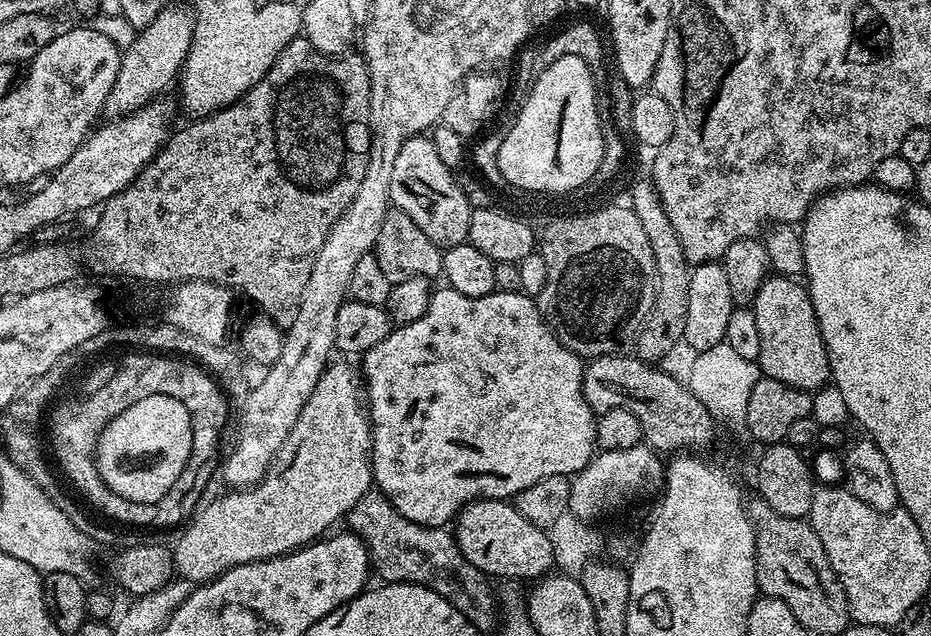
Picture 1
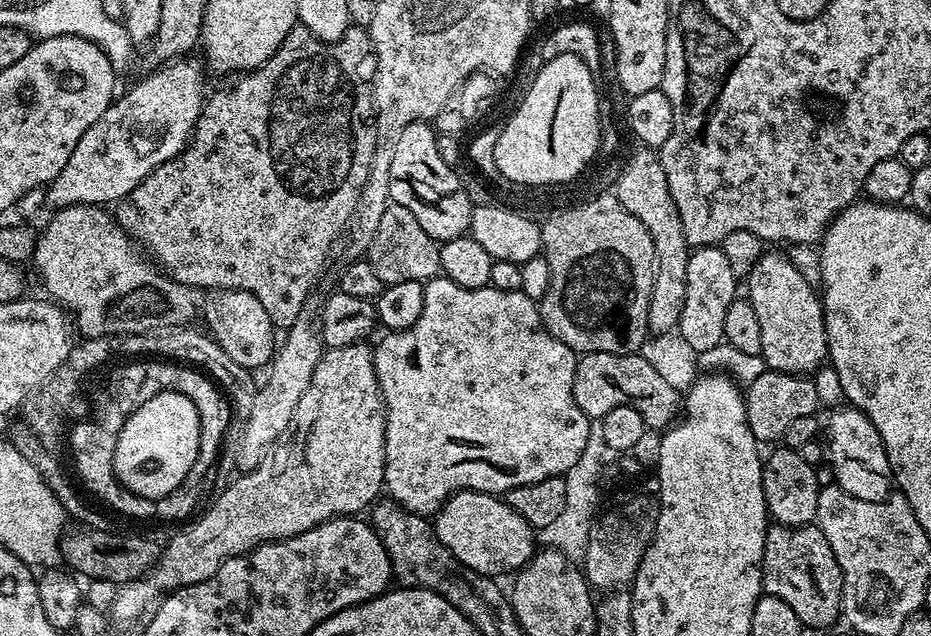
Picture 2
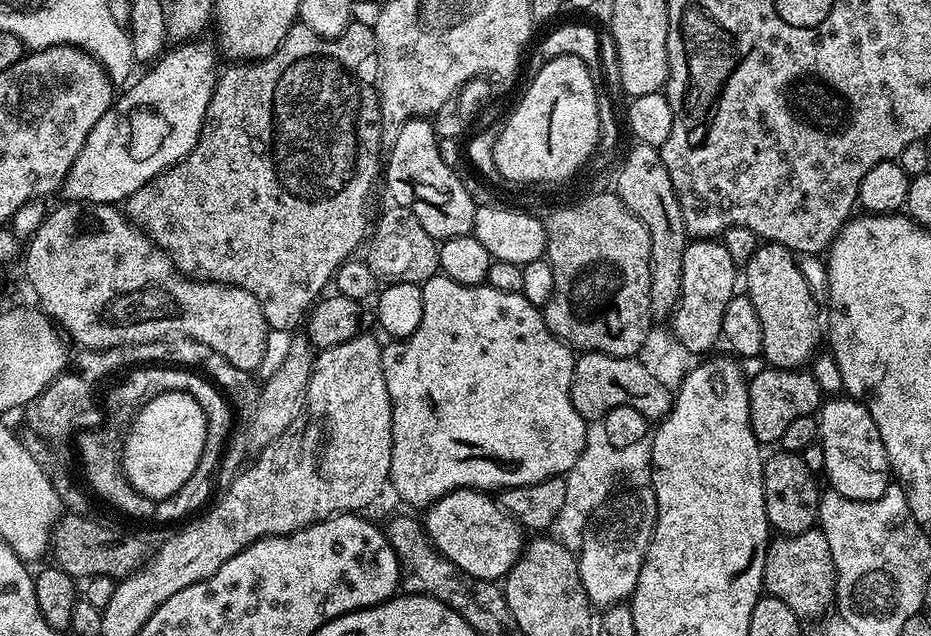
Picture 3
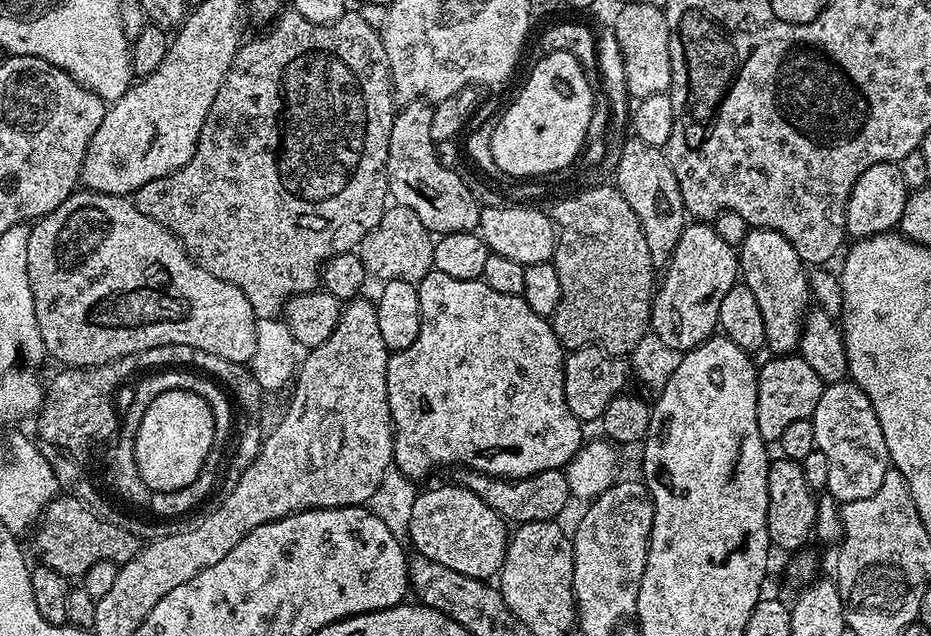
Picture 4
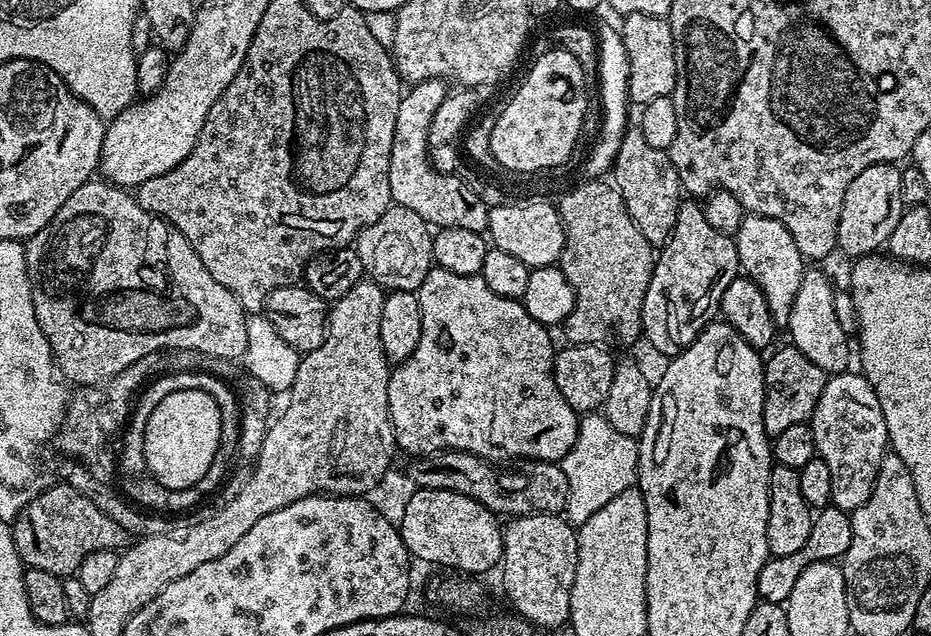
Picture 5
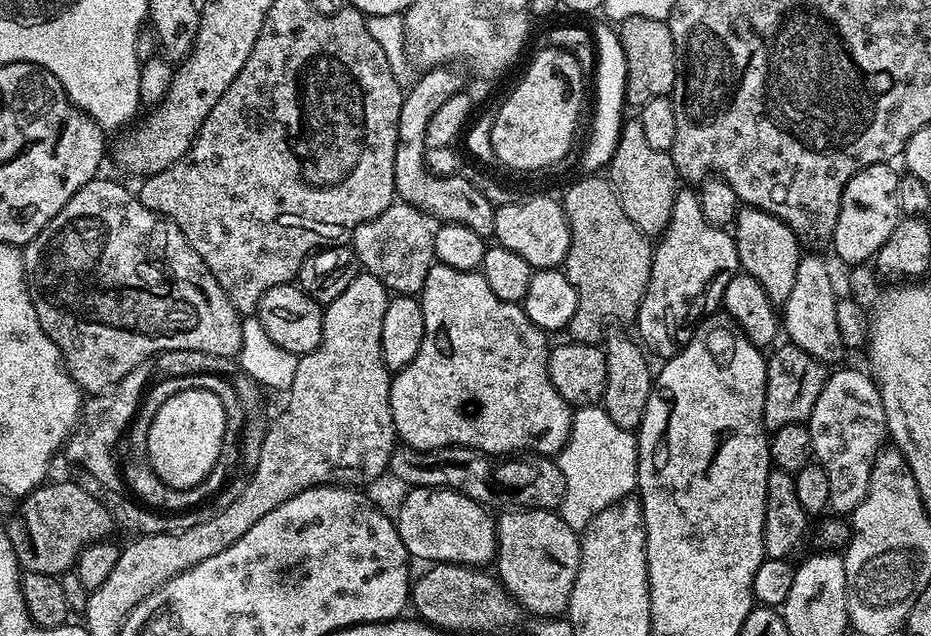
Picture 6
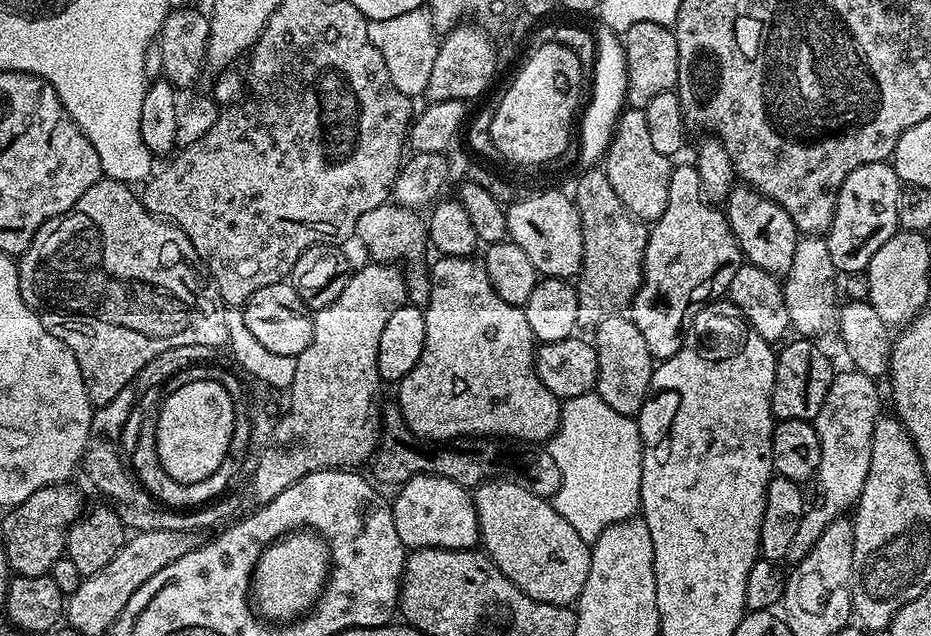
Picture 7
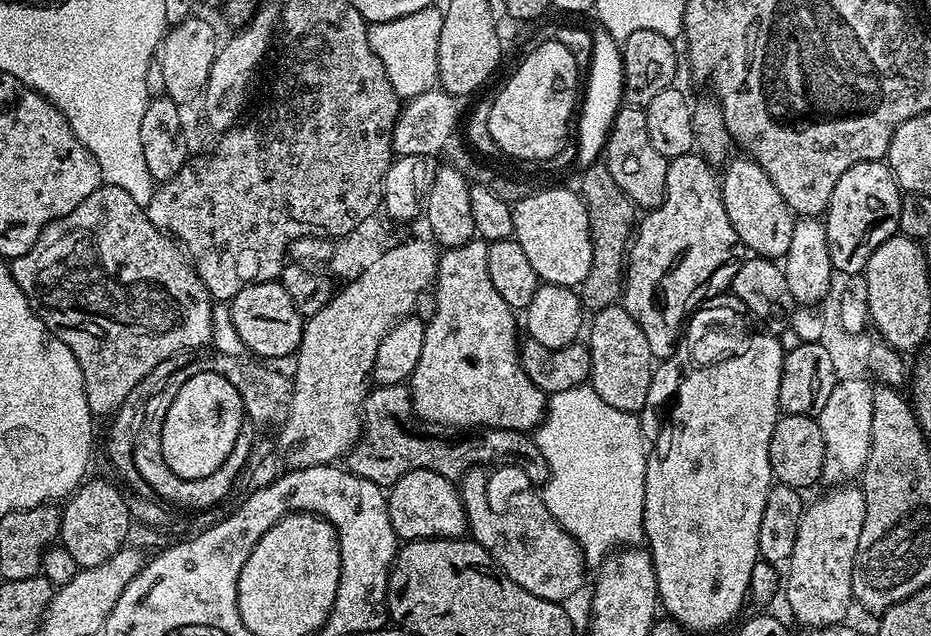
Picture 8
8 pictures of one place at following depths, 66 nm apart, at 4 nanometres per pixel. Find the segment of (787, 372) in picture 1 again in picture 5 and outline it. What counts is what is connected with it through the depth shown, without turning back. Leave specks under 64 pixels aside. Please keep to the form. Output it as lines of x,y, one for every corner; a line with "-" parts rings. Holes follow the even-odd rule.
748,214
735,232
734,239
740,272
752,280
758,290
762,290
762,298
766,298
773,323
777,326
787,325
798,286
802,284
802,274
806,271
804,255
798,250
794,238
790,238
790,230
786,230
786,226
774,218

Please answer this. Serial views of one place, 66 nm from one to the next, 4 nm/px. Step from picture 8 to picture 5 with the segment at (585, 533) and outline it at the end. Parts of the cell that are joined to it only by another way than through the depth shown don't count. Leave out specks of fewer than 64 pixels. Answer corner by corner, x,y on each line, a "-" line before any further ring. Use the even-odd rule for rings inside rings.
603,414
585,415
579,421
574,446
565,454
562,461
568,483
568,507
566,509
568,523
573,526
584,524
586,518
590,518
590,514
594,514
594,510
602,510
602,506
606,506
606,502
610,502
610,498
622,494
622,490
633,487
637,483
636,463
639,457
640,449
633,437
618,434
618,430
614,430
614,426
610,426
610,422
606,422

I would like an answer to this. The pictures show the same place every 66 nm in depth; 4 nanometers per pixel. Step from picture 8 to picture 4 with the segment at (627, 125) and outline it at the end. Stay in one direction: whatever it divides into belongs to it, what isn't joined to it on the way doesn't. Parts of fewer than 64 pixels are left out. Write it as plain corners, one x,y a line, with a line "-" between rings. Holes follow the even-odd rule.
635,138
623,141
614,184
619,188
622,198
630,202
630,210
634,210
640,220
646,234
646,246
650,246
653,265
667,265
674,254
674,246
678,246
678,238
682,238
686,223
682,190
678,190
678,178
674,178
674,170
668,165
667,155
661,149
646,146
646,142

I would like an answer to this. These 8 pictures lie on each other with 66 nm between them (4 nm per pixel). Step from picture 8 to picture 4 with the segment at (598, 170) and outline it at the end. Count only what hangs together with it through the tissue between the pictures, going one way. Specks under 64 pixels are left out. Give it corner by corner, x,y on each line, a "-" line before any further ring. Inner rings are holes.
608,184
588,188
569,200
557,199
551,205
553,208
550,208
550,215
556,225
556,249
550,263
558,270
562,298
558,302
558,310
554,310
550,318
550,323
565,349
601,348
605,354
620,358
631,354
634,346
638,346
638,342
642,342
642,338
649,335
654,265
650,258
650,246
646,246
646,234
634,210
630,210
630,202
622,198
619,188

